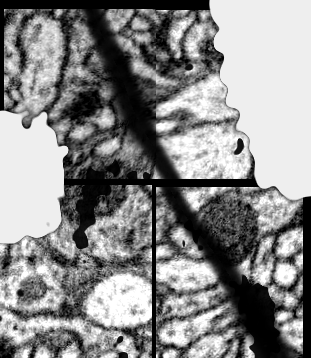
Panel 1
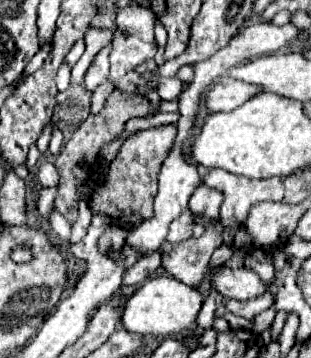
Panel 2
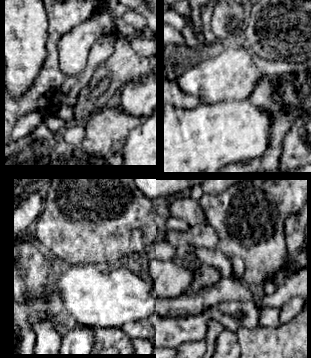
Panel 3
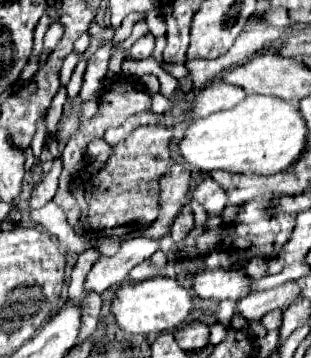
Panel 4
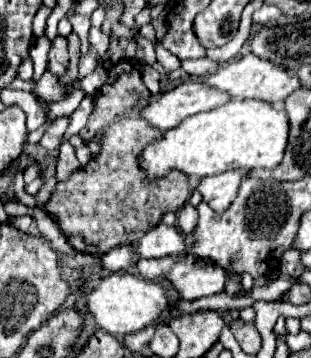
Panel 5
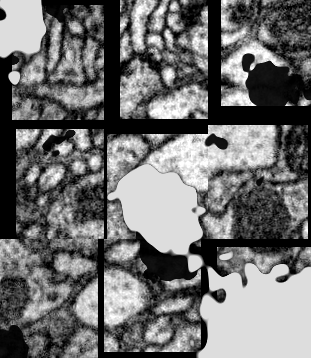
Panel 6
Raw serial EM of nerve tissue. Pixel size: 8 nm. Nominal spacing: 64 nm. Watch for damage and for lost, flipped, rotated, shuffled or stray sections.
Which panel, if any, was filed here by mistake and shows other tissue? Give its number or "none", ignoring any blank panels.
none

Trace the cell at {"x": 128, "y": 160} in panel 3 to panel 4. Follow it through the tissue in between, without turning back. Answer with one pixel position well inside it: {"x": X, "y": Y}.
{"x": 265, "y": 136}

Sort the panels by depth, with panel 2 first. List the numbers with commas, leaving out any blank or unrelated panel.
2, 4, 5, 6, 1, 3

